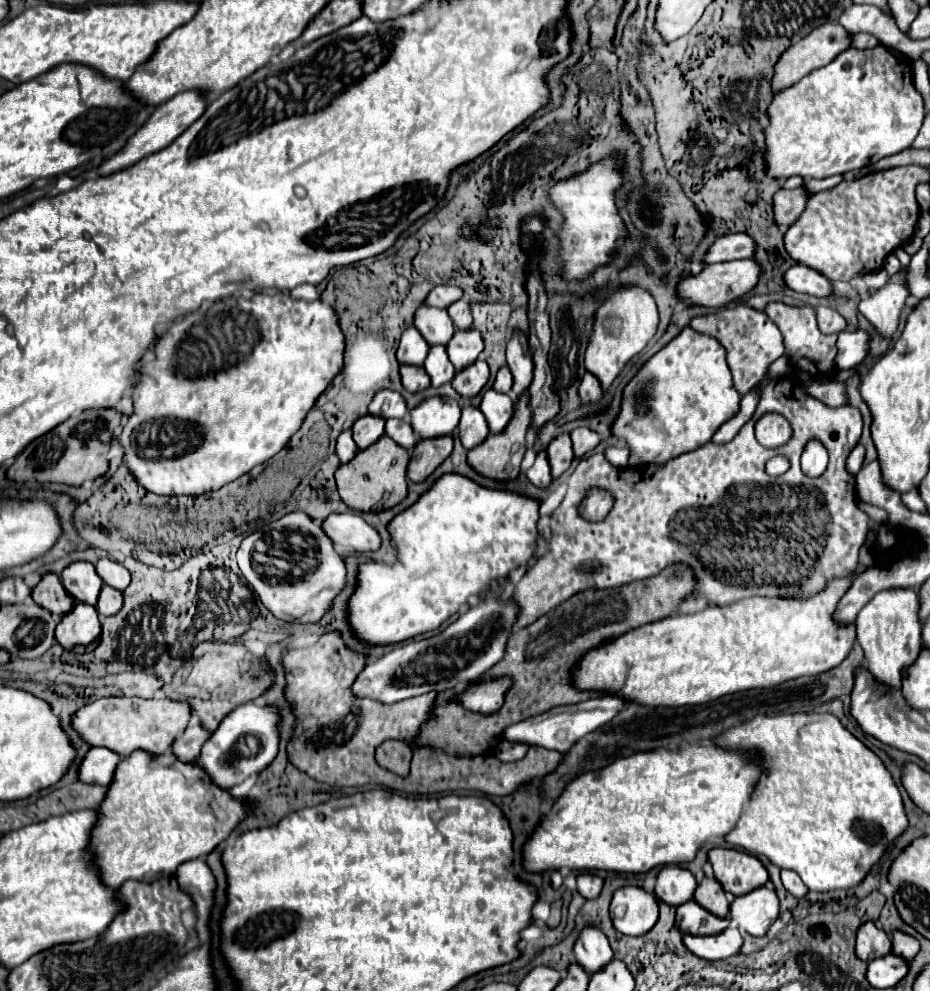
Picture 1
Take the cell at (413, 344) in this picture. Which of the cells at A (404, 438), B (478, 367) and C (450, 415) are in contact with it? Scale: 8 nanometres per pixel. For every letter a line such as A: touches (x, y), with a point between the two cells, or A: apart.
A: apart
B: apart
C: apart

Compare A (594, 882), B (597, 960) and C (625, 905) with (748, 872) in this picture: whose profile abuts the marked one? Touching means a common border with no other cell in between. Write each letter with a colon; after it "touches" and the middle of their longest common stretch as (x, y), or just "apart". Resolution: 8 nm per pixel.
A: apart
B: apart
C: apart

